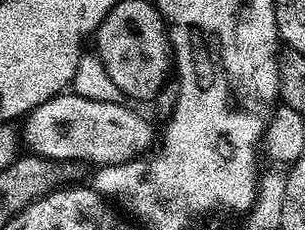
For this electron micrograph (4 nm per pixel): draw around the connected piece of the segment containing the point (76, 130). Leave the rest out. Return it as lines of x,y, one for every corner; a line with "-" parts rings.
64,93
37,105
22,120
21,143
28,152
43,159
86,161
95,165
114,165
120,161
135,161
151,143
151,127
123,103
93,101
74,93

